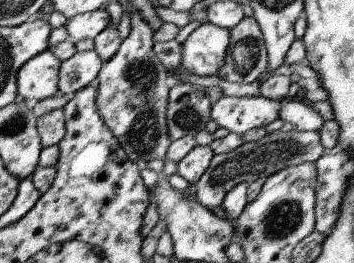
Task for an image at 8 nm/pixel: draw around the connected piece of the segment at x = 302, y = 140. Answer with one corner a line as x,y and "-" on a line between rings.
295,128
285,131
267,133
261,140
247,141
228,153
213,155
209,168
196,182
196,200
207,209
213,211
215,206
223,202
225,195
239,183
250,184
256,177
266,180
267,177
283,169
300,165
301,163
317,162
323,154
317,131
300,131

